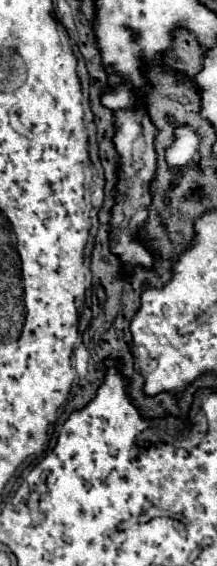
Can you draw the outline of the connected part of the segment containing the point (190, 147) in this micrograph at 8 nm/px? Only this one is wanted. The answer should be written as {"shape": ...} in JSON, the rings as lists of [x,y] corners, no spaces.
{"shape":[[[191,127],[175,129],[175,143],[167,149],[169,165],[187,165],[197,161],[197,133]]]}

